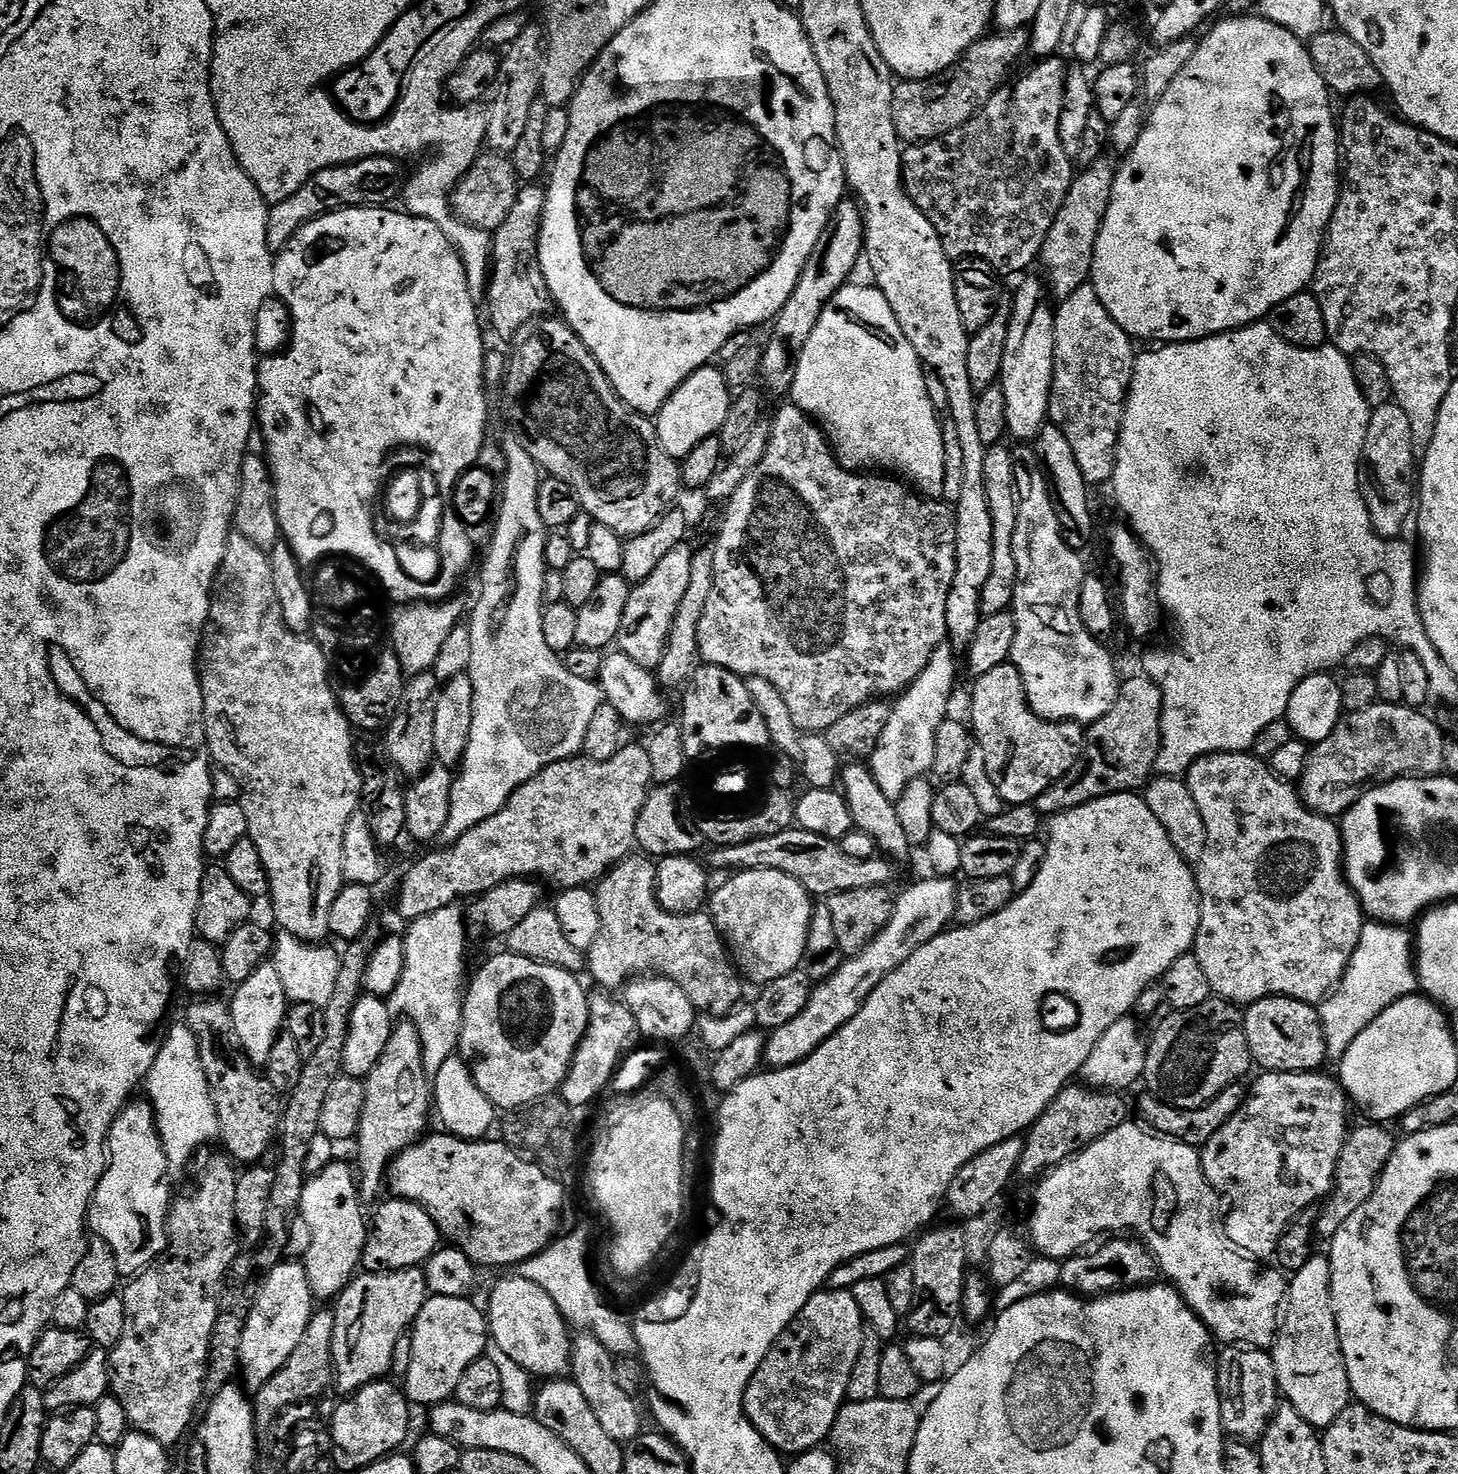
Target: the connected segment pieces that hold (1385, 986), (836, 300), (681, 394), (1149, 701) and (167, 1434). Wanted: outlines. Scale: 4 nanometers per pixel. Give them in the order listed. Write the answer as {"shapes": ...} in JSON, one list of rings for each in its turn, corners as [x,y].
{"shapes":[[[[1379,922],[1365,923],[1358,950],[1346,966],[1346,974],[1331,996],[1324,999],[1318,1011],[1322,1030],[1326,1034],[1328,1060],[1338,1062],[1350,1050],[1350,1042],[1403,996],[1417,991],[1418,981],[1414,967],[1414,936],[1407,927]]],[[[852,283],[840,288],[822,310],[814,334],[806,338],[795,369],[791,403],[819,425],[842,467],[861,474],[883,470],[911,482],[925,497],[942,496],[946,473],[942,420],[936,417],[937,405],[927,393],[926,369],[879,288],[866,289]]],[[[705,366],[686,378],[682,386],[672,393],[654,417],[656,433],[660,439],[662,450],[673,460],[683,461],[685,456],[698,446],[698,442],[706,442],[706,438],[717,435],[724,427],[726,418],[732,409],[733,393],[728,387],[723,371],[716,366]]],[[[1139,675],[1121,683],[1120,697],[1114,702],[1110,714],[1106,714],[1101,720],[1095,720],[1087,729],[1084,753],[1081,754],[1080,760],[1074,762],[1074,766],[1065,776],[1058,778],[1058,782],[1038,794],[1034,803],[1041,817],[1051,818],[1060,812],[1069,812],[1103,796],[1113,796],[1119,792],[1135,793],[1153,779],[1160,749],[1160,715],[1164,709],[1164,699],[1162,690],[1148,675]]],[[[201,1150],[194,1157],[194,1169],[196,1168],[196,1181],[192,1184],[189,1192],[184,1192],[173,1199],[168,1210],[168,1247],[162,1255],[149,1264],[139,1275],[131,1277],[127,1281],[128,1289],[122,1292],[122,1299],[125,1308],[125,1325],[122,1329],[122,1336],[110,1350],[110,1392],[111,1395],[122,1404],[126,1412],[129,1425],[135,1431],[146,1434],[154,1438],[165,1446],[179,1445],[184,1435],[188,1432],[188,1427],[192,1424],[192,1419],[196,1416],[196,1407],[201,1404],[206,1396],[206,1381],[208,1378],[208,1358],[213,1351],[212,1335],[216,1332],[216,1319],[222,1315],[220,1307],[220,1285],[226,1278],[226,1270],[230,1270],[230,1262],[234,1262],[236,1256],[241,1255],[242,1237],[236,1226],[236,1215],[234,1214],[234,1190],[236,1189],[236,1177],[238,1175],[237,1165],[231,1156],[223,1151],[208,1152],[212,1150]]]]}

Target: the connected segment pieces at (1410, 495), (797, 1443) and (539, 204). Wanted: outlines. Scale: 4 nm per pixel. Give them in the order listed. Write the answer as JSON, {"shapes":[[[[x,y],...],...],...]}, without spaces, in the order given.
{"shapes":[[[[1393,402],[1383,404],[1382,407],[1372,412],[1372,417],[1366,430],[1366,442],[1364,443],[1364,455],[1362,457],[1362,472],[1366,477],[1366,491],[1364,501],[1368,507],[1368,513],[1372,519],[1372,529],[1379,536],[1396,538],[1401,535],[1404,523],[1408,515],[1414,512],[1414,489],[1418,484],[1418,453],[1412,435],[1410,434],[1410,418],[1406,418],[1406,410]]],[[[821,1290],[802,1306],[794,1322],[790,1322],[788,1329],[776,1339],[766,1358],[762,1358],[744,1391],[744,1413],[777,1452],[809,1452],[811,1448],[821,1447],[831,1437],[834,1422],[846,1403],[850,1373],[862,1350],[865,1327],[862,1310],[858,1310],[858,1302],[854,1302],[851,1291]]],[[[525,183],[506,222],[502,222],[492,236],[492,271],[485,299],[493,328],[506,340],[515,334],[518,326],[527,327],[531,322],[549,315],[554,306],[538,255],[540,225],[544,222],[547,197],[547,191],[539,183]]]]}

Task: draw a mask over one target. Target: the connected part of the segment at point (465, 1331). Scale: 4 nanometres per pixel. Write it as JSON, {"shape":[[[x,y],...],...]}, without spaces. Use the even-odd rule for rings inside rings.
{"shape":[[[429,1295],[428,1300],[422,1306],[422,1310],[418,1314],[416,1323],[412,1325],[410,1329],[410,1340],[412,1336],[412,1353],[408,1356],[408,1373],[404,1376],[404,1381],[402,1381],[402,1387],[404,1390],[404,1395],[408,1397],[409,1401],[413,1405],[416,1404],[428,1404],[427,1406],[435,1406],[437,1404],[444,1403],[445,1400],[451,1400],[455,1397],[458,1386],[462,1382],[462,1374],[466,1374],[466,1370],[473,1364],[474,1361],[481,1359],[485,1355],[484,1347],[489,1347],[490,1344],[490,1333],[488,1330],[488,1321],[486,1319],[485,1313],[480,1312],[478,1309],[472,1305],[473,1301],[468,1298],[446,1298],[445,1296],[434,1296]]]}

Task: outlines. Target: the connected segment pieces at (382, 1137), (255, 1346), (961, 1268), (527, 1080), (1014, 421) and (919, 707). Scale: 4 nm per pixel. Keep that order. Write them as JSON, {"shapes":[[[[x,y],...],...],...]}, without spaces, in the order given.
{"shapes":[[[[401,1019],[401,1024],[399,1021],[393,1027],[390,1042],[386,1042],[386,1048],[382,1050],[382,1058],[378,1058],[374,1070],[370,1070],[370,1074],[364,1080],[364,1090],[366,1102],[362,1110],[360,1128],[354,1137],[354,1145],[356,1144],[356,1160],[360,1163],[360,1172],[358,1168],[360,1199],[369,1202],[368,1200],[381,1199],[380,1191],[385,1191],[388,1169],[392,1167],[393,1160],[402,1155],[411,1144],[420,1143],[422,1137],[429,1131],[428,1115],[431,1117],[434,1112],[432,1084],[422,1062],[422,1042],[418,1038],[418,1030],[408,1019]]],[[[281,1262],[275,1264],[263,1277],[256,1303],[247,1309],[248,1321],[240,1332],[238,1347],[238,1372],[244,1381],[243,1387],[257,1390],[266,1385],[274,1374],[282,1368],[302,1341],[314,1313],[314,1297],[306,1270],[300,1262]]],[[[929,1227],[915,1241],[916,1248],[914,1244],[910,1252],[915,1292],[914,1306],[906,1318],[906,1326],[915,1336],[942,1339],[959,1323],[963,1309],[964,1281],[969,1271],[968,1240],[960,1228],[936,1227]]],[[[507,950],[501,952],[501,956],[490,957],[467,985],[458,1055],[468,1063],[478,1090],[490,1098],[497,1110],[519,1110],[559,1093],[560,1083],[570,1070],[570,1062],[588,1025],[589,993],[580,985],[579,975],[558,966],[513,956]]],[[[1024,280],[1016,292],[1016,298],[1010,302],[1012,318],[1010,334],[1006,334],[1006,354],[1002,358],[1002,370],[998,381],[1000,389],[1006,394],[1007,435],[1013,436],[1016,442],[1032,442],[1045,424],[1049,423],[1048,403],[1052,397],[1052,375],[1056,361],[1056,313],[1054,300],[1050,295],[1045,281]]],[[[948,642],[940,644],[938,650],[934,650],[930,662],[926,662],[926,670],[922,670],[915,682],[899,693],[898,699],[892,704],[890,722],[886,730],[882,730],[882,738],[878,738],[878,746],[870,758],[872,777],[878,790],[882,790],[882,794],[886,794],[886,798],[892,801],[902,794],[902,790],[906,790],[906,786],[910,786],[910,782],[927,777],[932,772],[934,738],[938,734],[938,726],[942,726],[942,722],[950,716],[948,703],[952,700],[952,683],[956,680],[956,660],[952,655],[954,649]]]]}

